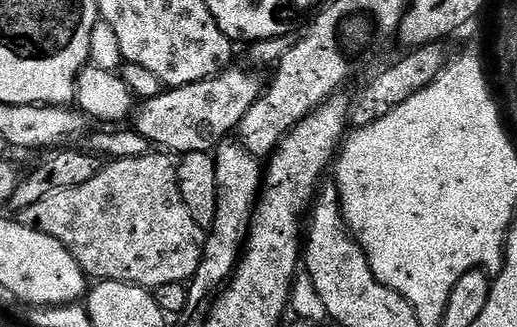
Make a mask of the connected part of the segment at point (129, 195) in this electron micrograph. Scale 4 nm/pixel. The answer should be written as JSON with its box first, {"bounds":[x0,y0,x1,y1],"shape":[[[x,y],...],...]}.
{"bounds":[17,153,204,289],"shape":[[[167,153],[112,159],[100,168],[93,181],[49,193],[49,197],[37,201],[37,205],[29,205],[29,209],[18,212],[17,219],[65,245],[83,274],[95,281],[132,283],[148,289],[174,283],[186,284],[197,273],[203,257],[204,228],[193,221],[189,209],[185,209],[185,201],[181,201],[177,163]]]}

